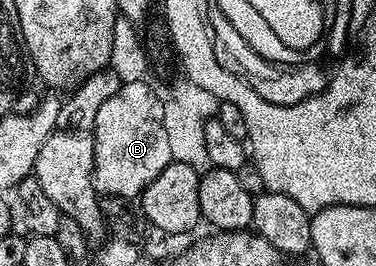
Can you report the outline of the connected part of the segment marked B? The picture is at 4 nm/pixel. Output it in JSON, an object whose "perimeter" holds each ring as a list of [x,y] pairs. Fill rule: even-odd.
{"perimeter":[[[147,81],[122,83],[119,86],[117,95],[112,95],[105,103],[101,103],[101,111],[97,111],[97,123],[93,130],[93,136],[95,138],[95,191],[103,197],[142,198],[143,193],[149,187],[149,183],[153,183],[153,179],[157,179],[157,175],[161,175],[161,171],[165,171],[165,167],[172,162],[169,151],[168,134],[165,132],[165,124],[162,118],[164,98],[162,96],[158,97],[149,86],[150,84],[148,84]]]}

